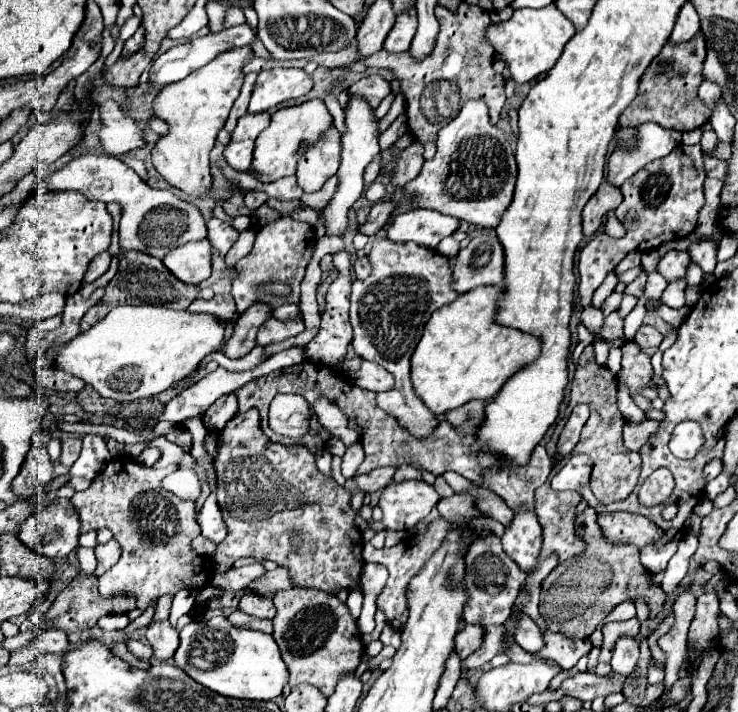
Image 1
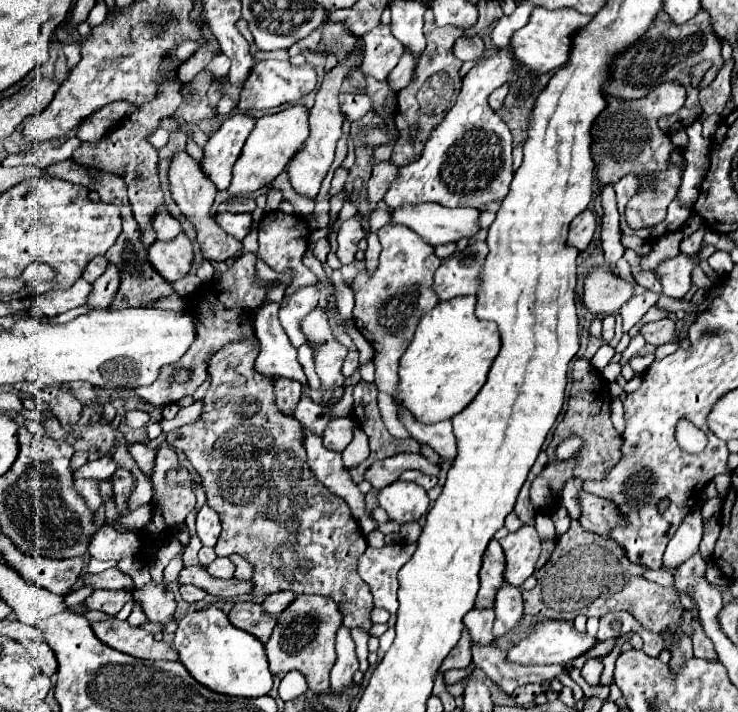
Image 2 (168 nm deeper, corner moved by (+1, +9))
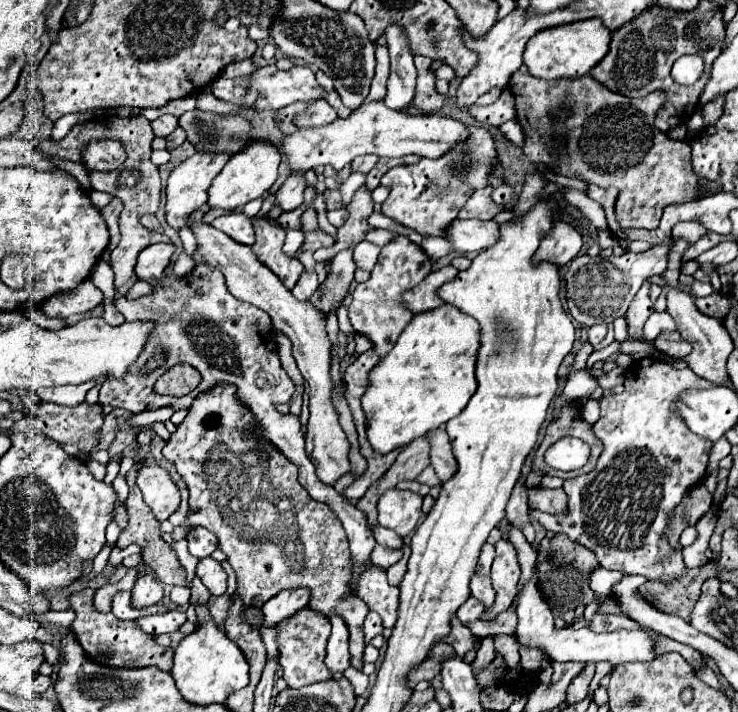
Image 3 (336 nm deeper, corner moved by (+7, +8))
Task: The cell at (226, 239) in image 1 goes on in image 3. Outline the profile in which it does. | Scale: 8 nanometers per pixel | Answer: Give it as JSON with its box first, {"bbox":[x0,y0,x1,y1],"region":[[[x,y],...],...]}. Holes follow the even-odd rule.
{"bbox":[213,212,255,246],"region":[[[231,212],[231,214],[215,218],[213,220],[213,228],[225,232],[229,238],[233,238],[239,244],[251,246],[255,242],[251,218],[247,218],[243,212]]]}

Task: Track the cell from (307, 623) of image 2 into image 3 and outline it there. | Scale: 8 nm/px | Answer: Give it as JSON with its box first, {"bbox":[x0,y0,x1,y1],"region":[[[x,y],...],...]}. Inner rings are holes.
{"bbox":[277,608,331,688],"region":[[[311,608],[299,610],[293,618],[287,618],[277,628],[277,650],[279,664],[283,666],[283,678],[291,688],[301,688],[307,684],[323,682],[331,678],[331,672],[325,666],[325,648],[331,632],[329,618],[325,614],[317,614]]]}

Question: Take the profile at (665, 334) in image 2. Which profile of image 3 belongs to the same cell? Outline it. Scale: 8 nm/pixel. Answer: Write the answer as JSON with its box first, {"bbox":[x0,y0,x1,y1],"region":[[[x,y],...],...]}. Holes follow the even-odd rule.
{"bbox":[653,332,691,358],"region":[[[663,332],[663,334],[653,342],[653,346],[655,346],[659,352],[663,352],[663,354],[667,354],[667,356],[673,356],[673,358],[685,358],[685,356],[689,354],[689,350],[691,350],[689,342],[685,342],[679,332]]]}

